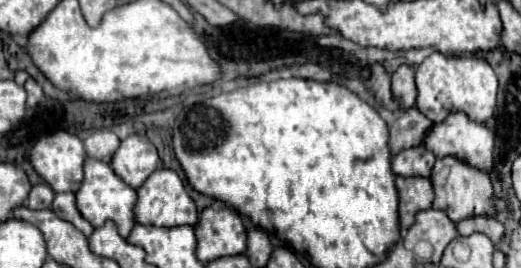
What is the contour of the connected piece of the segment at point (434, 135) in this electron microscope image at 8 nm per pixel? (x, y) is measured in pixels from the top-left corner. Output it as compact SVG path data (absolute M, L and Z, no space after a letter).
M450 113L442 123L434 123L422 145L432 151L436 157L446 157L446 155L454 155L462 161L468 161L470 165L476 165L478 169L484 169L486 173L492 173L494 169L494 137L492 133L488 133L488 129L480 123L470 121L464 113Z

